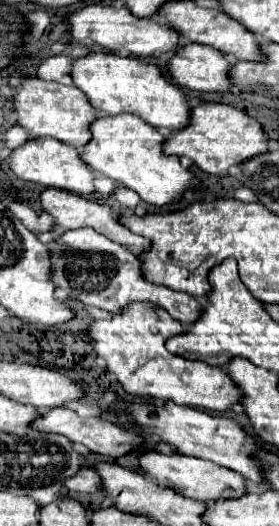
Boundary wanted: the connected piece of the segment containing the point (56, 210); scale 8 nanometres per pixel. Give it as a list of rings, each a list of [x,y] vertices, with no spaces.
[[[46,189],[42,191],[40,195],[40,201],[42,201],[42,207],[46,213],[50,213],[56,221],[58,227],[62,227],[64,231],[70,231],[70,229],[82,229],[82,227],[92,227],[96,229],[98,233],[106,235],[110,241],[114,243],[120,243],[124,247],[136,247],[138,253],[144,253],[144,251],[150,251],[152,249],[152,241],[150,239],[144,239],[136,233],[132,233],[128,227],[124,227],[120,223],[120,215],[108,205],[108,203],[98,203],[98,201],[92,201],[92,199],[86,199],[86,197],[80,197],[76,193],[70,193],[70,191],[64,191],[64,189]]]

